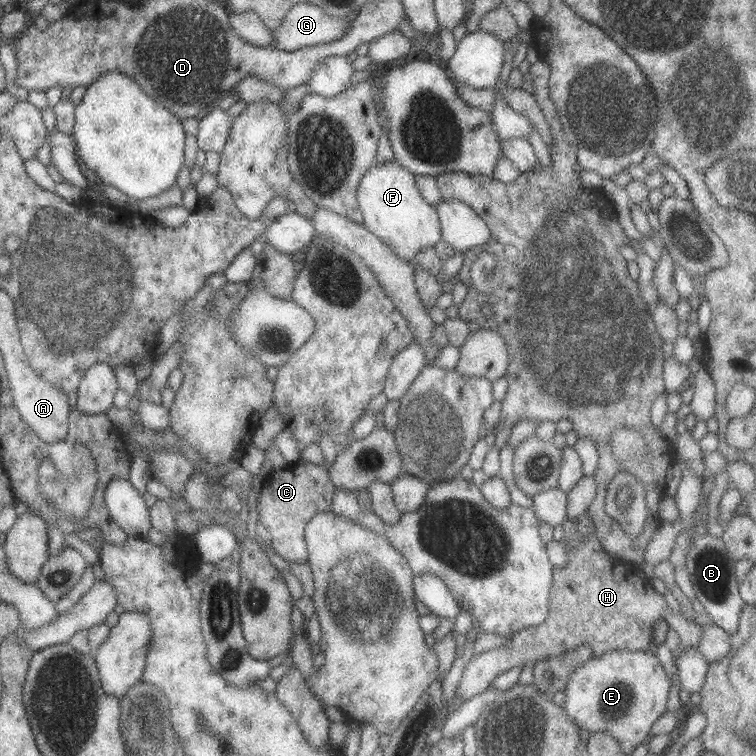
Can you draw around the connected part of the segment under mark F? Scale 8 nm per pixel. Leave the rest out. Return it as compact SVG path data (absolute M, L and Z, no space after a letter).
M394 160L381 166L372 166L363 173L356 190L356 204L365 230L377 236L401 260L413 259L417 252L433 247L440 240L434 206L421 198L415 185L415 175L401 168Z

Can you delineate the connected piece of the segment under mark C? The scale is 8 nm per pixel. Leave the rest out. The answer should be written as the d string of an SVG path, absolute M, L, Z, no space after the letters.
M298 460L287 463L281 471L270 470L260 488L256 498L257 519L270 534L267 545L287 564L306 562L305 524L313 514L330 511L335 492L327 470L322 465Z

